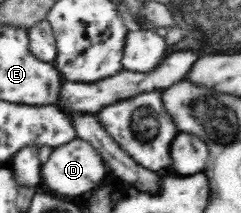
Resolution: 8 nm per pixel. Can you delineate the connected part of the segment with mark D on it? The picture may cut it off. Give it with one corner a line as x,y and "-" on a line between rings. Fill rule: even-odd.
77,138
65,145
53,148
53,153
45,165
39,167
39,177
41,180
40,188
45,193
55,193
57,195
81,195
91,189
99,188
103,181
107,180
109,175
105,171
106,163
99,157
99,153
85,141

